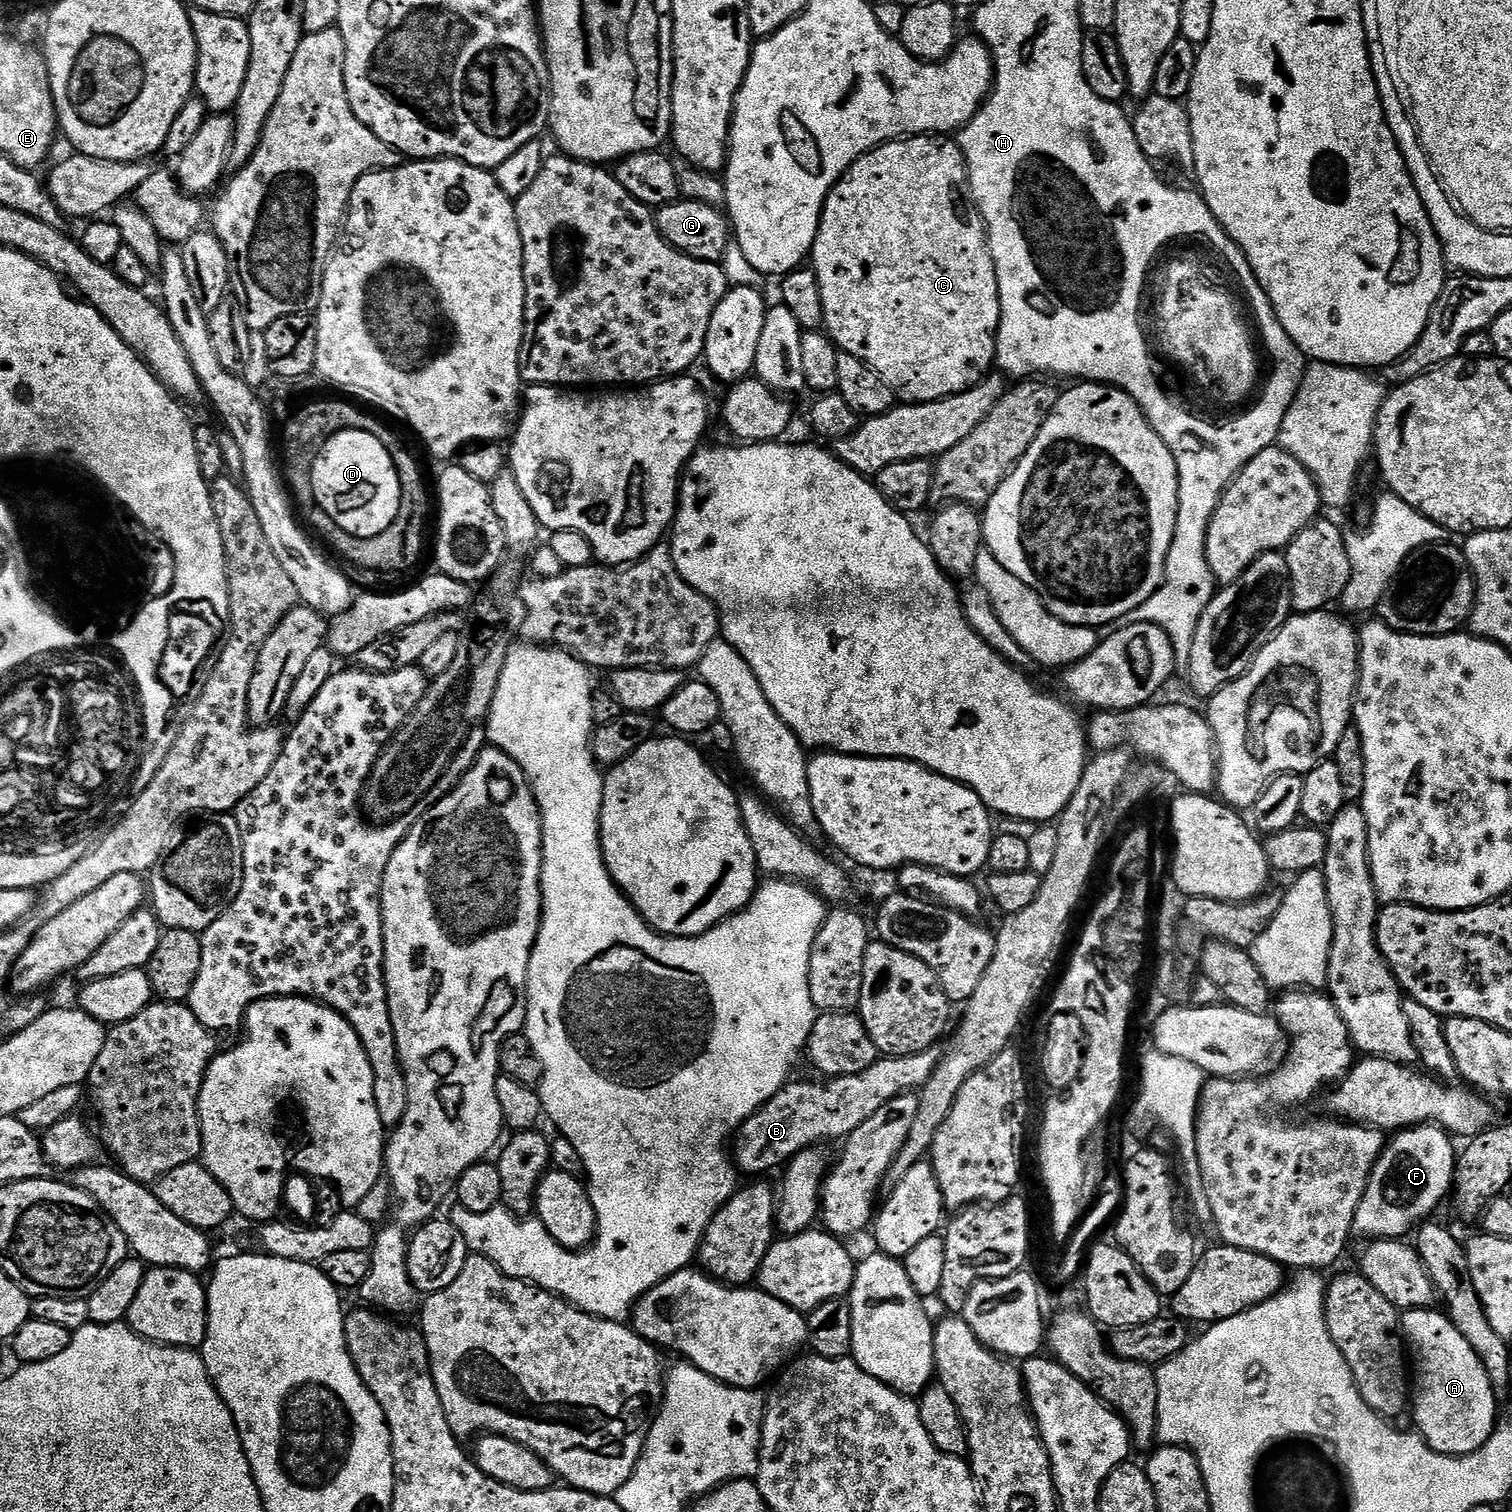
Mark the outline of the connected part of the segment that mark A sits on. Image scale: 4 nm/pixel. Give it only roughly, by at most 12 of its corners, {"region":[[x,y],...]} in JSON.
{"region":[[1435,1307],[1402,1335],[1416,1432],[1465,1456],[1498,1423],[1478,1354]]}

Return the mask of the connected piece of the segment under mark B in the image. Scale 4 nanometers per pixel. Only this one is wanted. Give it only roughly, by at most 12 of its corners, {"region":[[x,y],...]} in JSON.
{"region":[[933,1046],[862,1074],[785,1084],[736,1129],[748,1178],[843,1141],[923,1088]]}

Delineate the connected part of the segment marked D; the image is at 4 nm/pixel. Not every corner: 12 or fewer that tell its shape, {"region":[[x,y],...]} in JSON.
{"region":[[374,434],[311,461],[320,510],[359,540],[398,518],[402,486]]}

